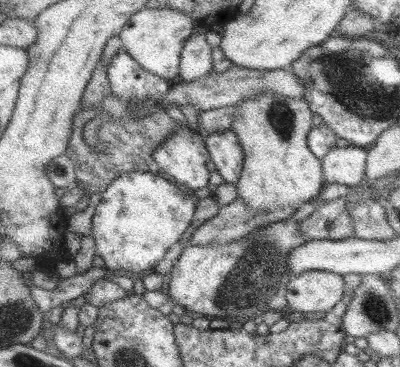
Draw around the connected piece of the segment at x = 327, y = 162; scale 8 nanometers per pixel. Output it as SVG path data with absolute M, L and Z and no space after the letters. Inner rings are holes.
M355 146L333 147L320 159L325 183L355 187L364 178L366 150Z

